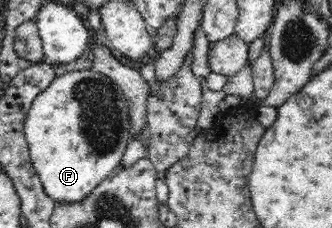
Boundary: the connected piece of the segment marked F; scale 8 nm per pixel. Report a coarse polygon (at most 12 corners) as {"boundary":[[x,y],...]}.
{"boundary":[[95,70],[57,76],[24,121],[45,194],[77,204],[133,139]]}

